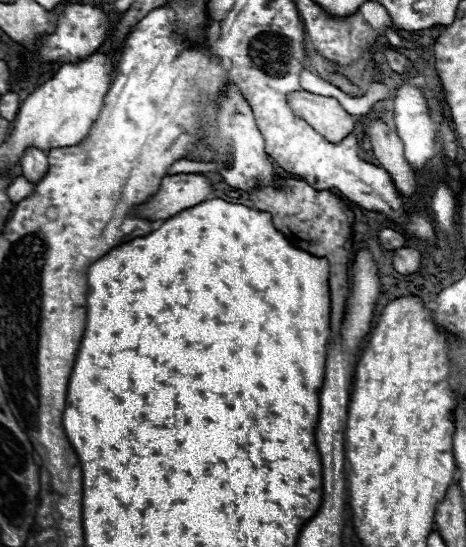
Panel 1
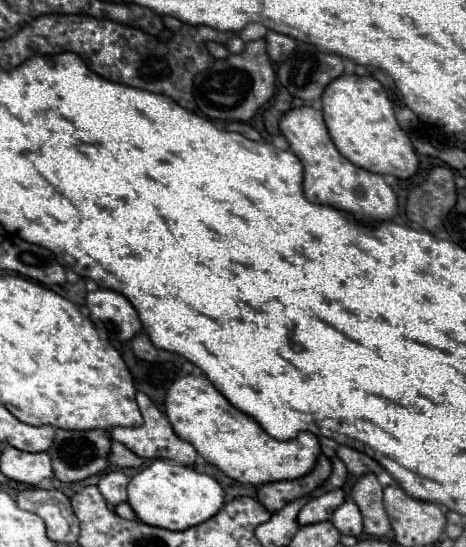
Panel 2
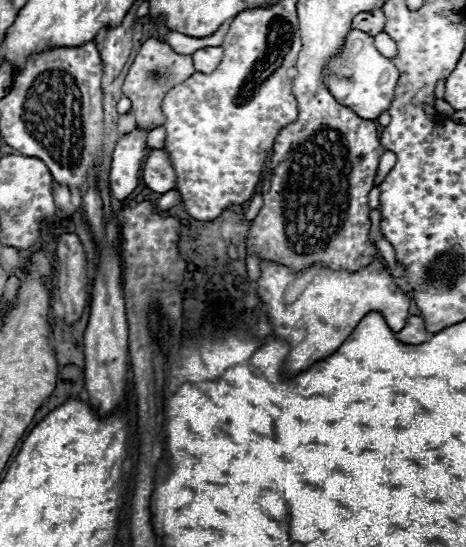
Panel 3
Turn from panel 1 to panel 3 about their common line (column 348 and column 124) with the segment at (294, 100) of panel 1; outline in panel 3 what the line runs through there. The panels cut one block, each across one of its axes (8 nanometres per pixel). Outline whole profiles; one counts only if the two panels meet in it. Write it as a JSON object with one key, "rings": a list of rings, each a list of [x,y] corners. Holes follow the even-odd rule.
{"rings":[[[132,112],[120,114],[120,118],[118,118],[118,130],[120,130],[120,134],[128,134],[128,132],[132,132],[134,128],[136,128],[136,122],[134,122]]]}

